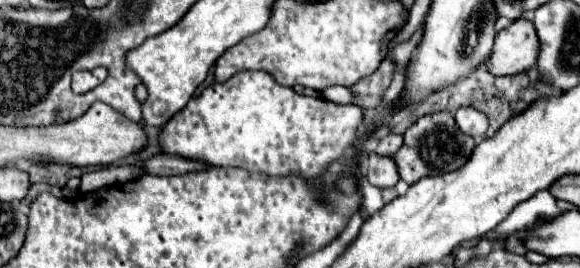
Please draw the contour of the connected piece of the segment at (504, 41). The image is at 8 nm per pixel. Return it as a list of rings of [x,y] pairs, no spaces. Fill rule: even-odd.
[[[518,18],[496,36],[486,70],[494,76],[530,70],[538,60],[538,46],[540,44],[532,22]]]

